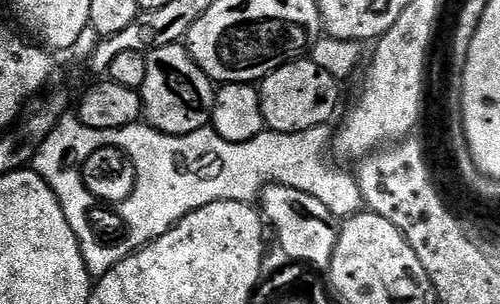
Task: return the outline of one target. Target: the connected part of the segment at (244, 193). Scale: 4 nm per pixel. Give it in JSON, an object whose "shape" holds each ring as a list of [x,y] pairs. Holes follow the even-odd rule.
{"shape":[[[68,113],[60,117],[59,124],[53,129],[53,133],[49,133],[49,137],[43,142],[39,152],[35,154],[33,169],[53,189],[53,193],[57,197],[57,201],[61,205],[61,209],[65,213],[65,217],[77,237],[77,241],[81,245],[81,253],[85,257],[85,265],[89,269],[89,273],[93,277],[98,277],[109,273],[109,269],[113,269],[122,259],[129,258],[130,255],[138,251],[139,248],[148,246],[157,237],[164,235],[170,227],[174,227],[176,223],[181,222],[189,213],[193,213],[197,209],[201,209],[205,205],[216,203],[217,201],[237,201],[238,203],[254,204],[256,200],[260,198],[263,188],[268,187],[270,183],[287,185],[289,189],[301,189],[301,193],[309,193],[309,197],[317,197],[317,201],[321,201],[321,205],[325,205],[325,209],[329,209],[329,213],[334,215],[336,220],[342,221],[351,215],[358,215],[360,211],[364,210],[365,204],[361,197],[359,183],[356,182],[354,174],[347,173],[347,175],[345,175],[343,172],[337,171],[327,164],[327,151],[329,155],[329,148],[332,146],[332,143],[333,131],[332,128],[327,125],[314,127],[313,129],[305,129],[301,133],[281,133],[280,131],[264,129],[257,137],[253,137],[253,141],[234,143],[233,141],[225,141],[225,137],[217,134],[215,128],[210,125],[197,129],[197,133],[189,133],[188,135],[167,135],[164,131],[159,131],[150,125],[144,125],[142,122],[133,123],[129,127],[122,127],[121,129],[93,129],[92,127],[85,126],[74,114]],[[113,143],[119,145],[119,147],[123,145],[123,149],[127,149],[127,151],[135,157],[135,163],[139,165],[139,177],[141,177],[141,181],[139,181],[139,187],[137,187],[137,191],[135,191],[135,197],[125,205],[125,211],[123,211],[123,213],[125,213],[125,227],[87,227],[87,225],[85,225],[85,209],[87,209],[87,205],[89,205],[89,197],[87,197],[87,193],[83,191],[83,187],[81,187],[81,183],[79,183],[81,179],[85,179],[85,175],[77,175],[73,165],[75,165],[75,161],[81,159],[81,157],[83,157],[83,161],[85,161],[85,155],[89,155],[95,147],[99,147],[99,145],[101,145],[101,147],[107,147],[107,145],[113,145]]]}

